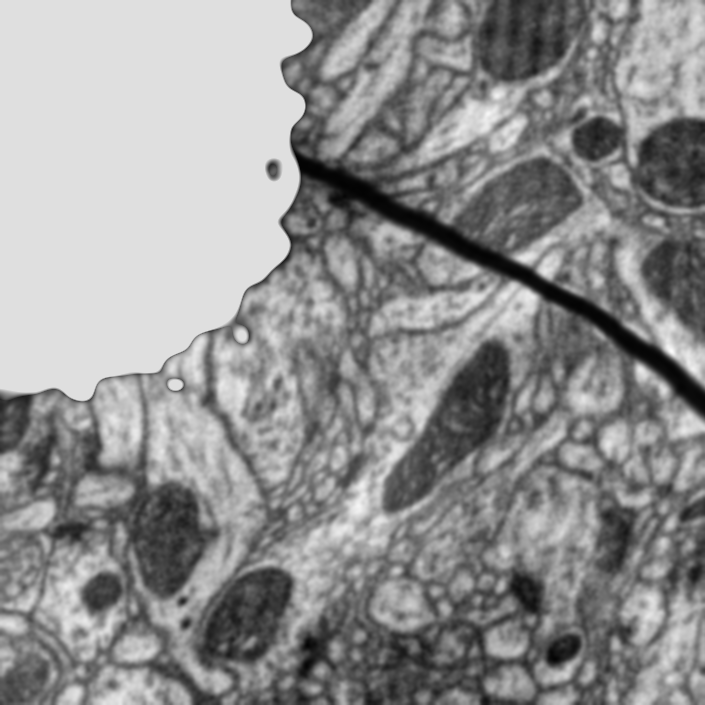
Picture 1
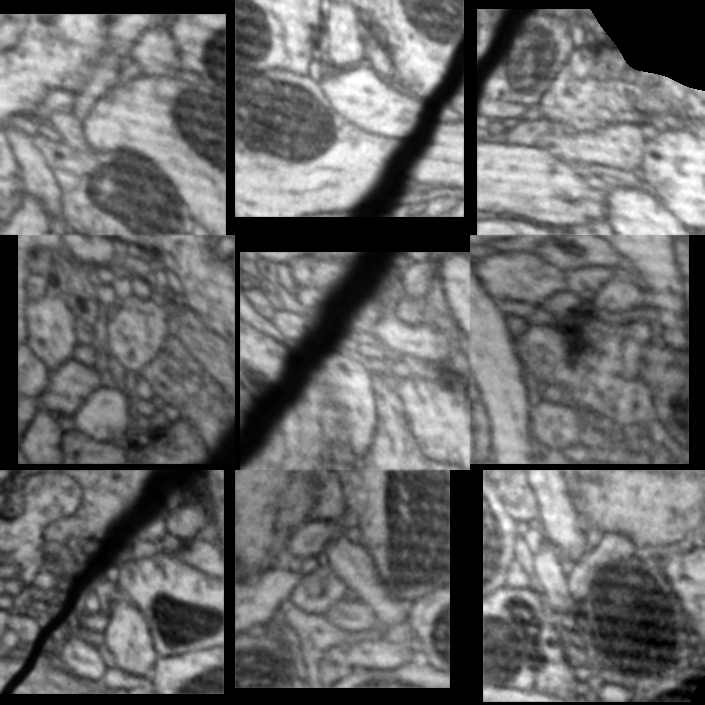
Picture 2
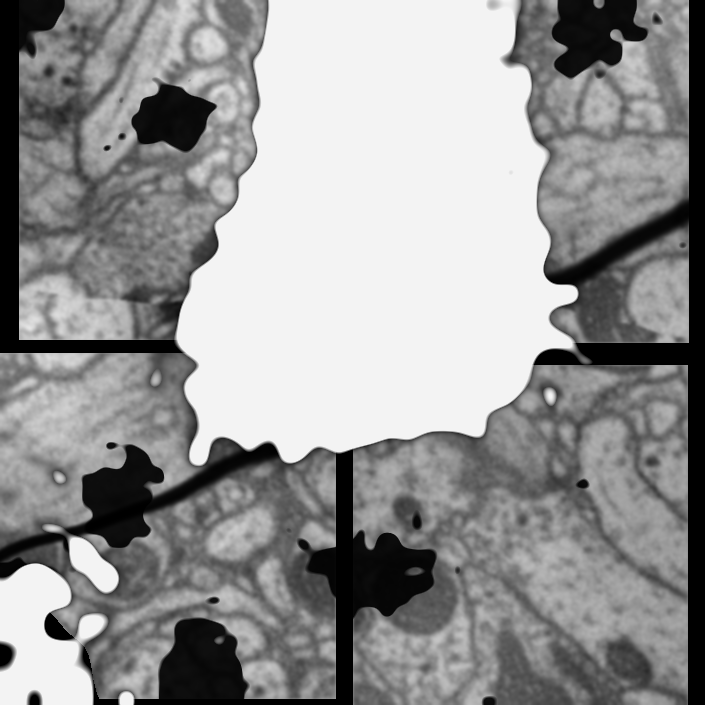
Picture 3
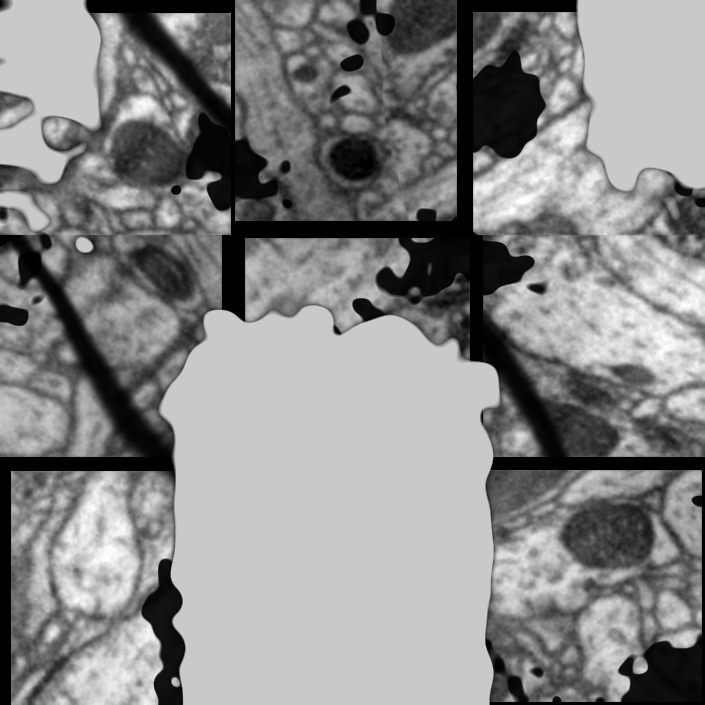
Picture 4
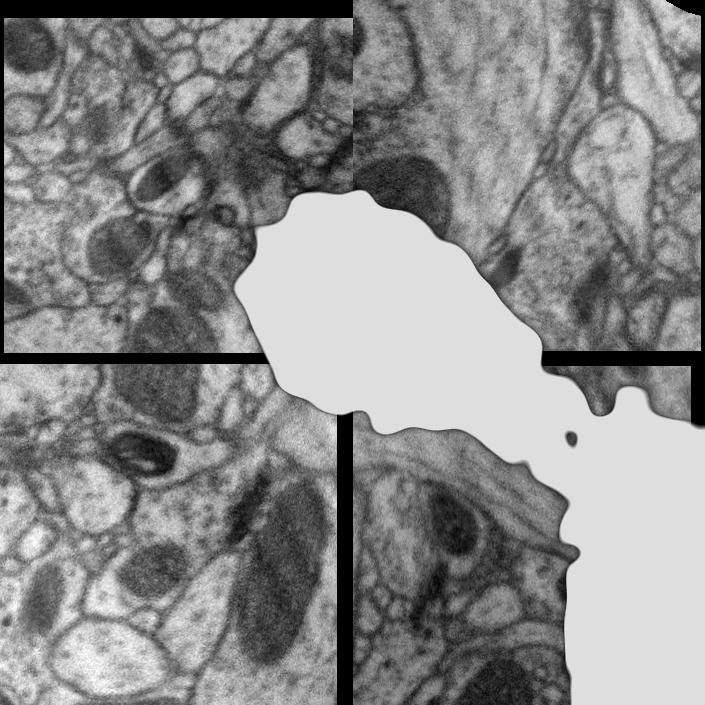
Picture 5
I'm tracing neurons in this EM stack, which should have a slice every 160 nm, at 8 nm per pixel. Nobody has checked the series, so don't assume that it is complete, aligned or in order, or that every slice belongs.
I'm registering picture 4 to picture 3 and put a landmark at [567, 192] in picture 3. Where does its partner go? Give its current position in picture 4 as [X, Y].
[560, 173]

